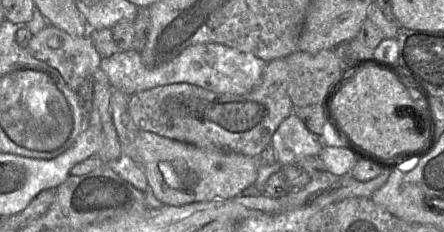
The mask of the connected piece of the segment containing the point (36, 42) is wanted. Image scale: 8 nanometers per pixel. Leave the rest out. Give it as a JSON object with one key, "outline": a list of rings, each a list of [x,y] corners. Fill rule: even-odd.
{"outline":[[[51,24],[32,35],[26,48],[34,58],[56,69],[64,82],[75,92],[85,79],[91,78],[100,68],[102,61],[101,55],[87,35],[84,37],[72,36]]]}

